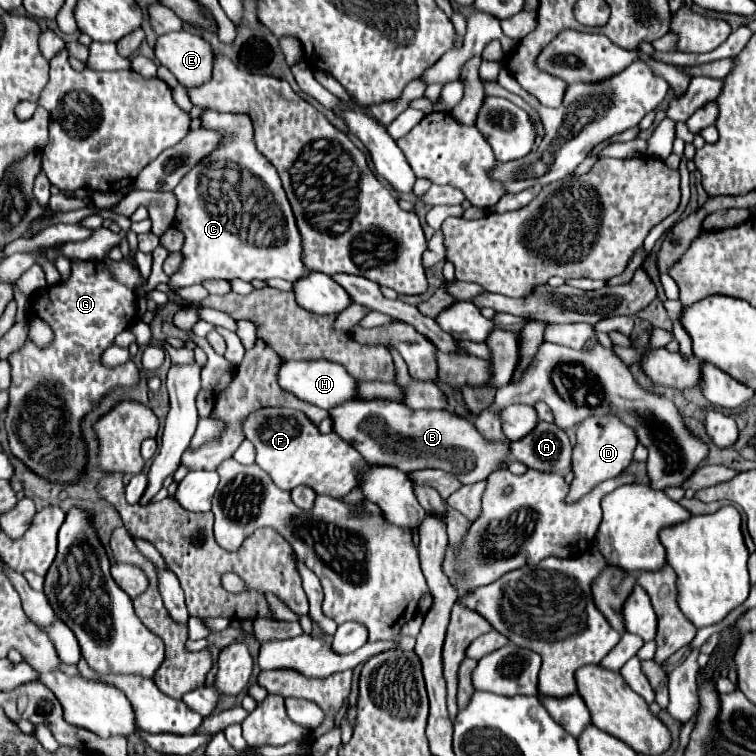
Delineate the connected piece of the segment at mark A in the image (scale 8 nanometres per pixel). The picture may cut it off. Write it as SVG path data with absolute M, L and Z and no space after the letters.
M538 422L538 426L522 438L522 442L510 444L512 456L532 470L566 474L570 470L572 444L564 430Z

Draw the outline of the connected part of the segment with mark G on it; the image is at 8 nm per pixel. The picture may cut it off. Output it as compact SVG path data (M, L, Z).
M74 260L70 264L70 278L66 282L58 282L54 286L46 286L36 290L30 296L30 314L44 320L52 332L54 340L40 348L30 338L26 338L24 346L8 356L8 364L12 370L10 384L10 404L6 410L6 434L10 442L10 452L16 456L30 472L40 478L46 478L52 484L68 486L82 480L86 472L86 444L82 438L82 420L84 416L100 404L100 400L116 390L116 388L134 388L140 384L138 366L128 360L120 366L104 366L100 356L106 348L114 344L114 338L130 328L130 324L138 318L136 294L132 288L114 278L108 264L104 260Z

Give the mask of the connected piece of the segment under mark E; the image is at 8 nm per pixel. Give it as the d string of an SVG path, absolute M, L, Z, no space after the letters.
M188 30L162 34L156 40L154 54L186 88L202 86L210 80L214 54L210 44L198 34Z

